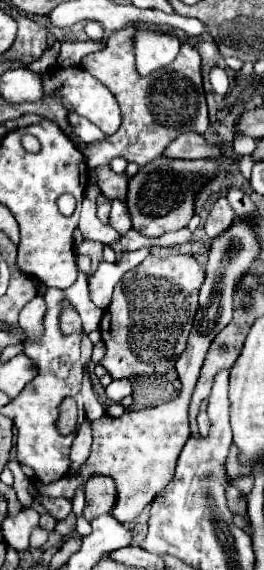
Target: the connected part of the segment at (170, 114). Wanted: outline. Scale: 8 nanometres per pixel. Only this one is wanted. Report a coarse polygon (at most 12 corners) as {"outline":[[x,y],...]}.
{"outline":[[139,25],[83,59],[119,101],[115,135],[83,151],[91,169],[157,159],[179,133],[209,127],[197,51],[147,77]]}

